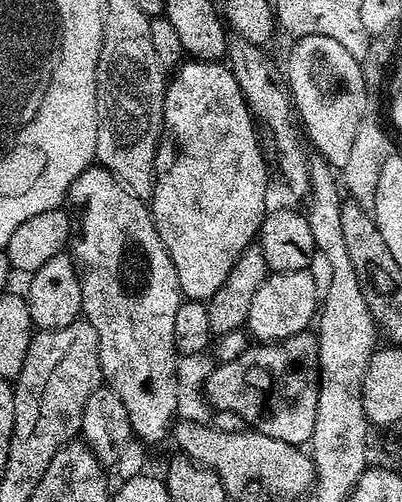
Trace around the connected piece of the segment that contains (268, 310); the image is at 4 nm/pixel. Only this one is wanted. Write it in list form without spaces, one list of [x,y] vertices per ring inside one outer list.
[[[307,268],[302,271],[269,272],[250,302],[247,332],[260,343],[279,343],[303,333],[317,316],[319,297],[314,275],[310,275]]]

